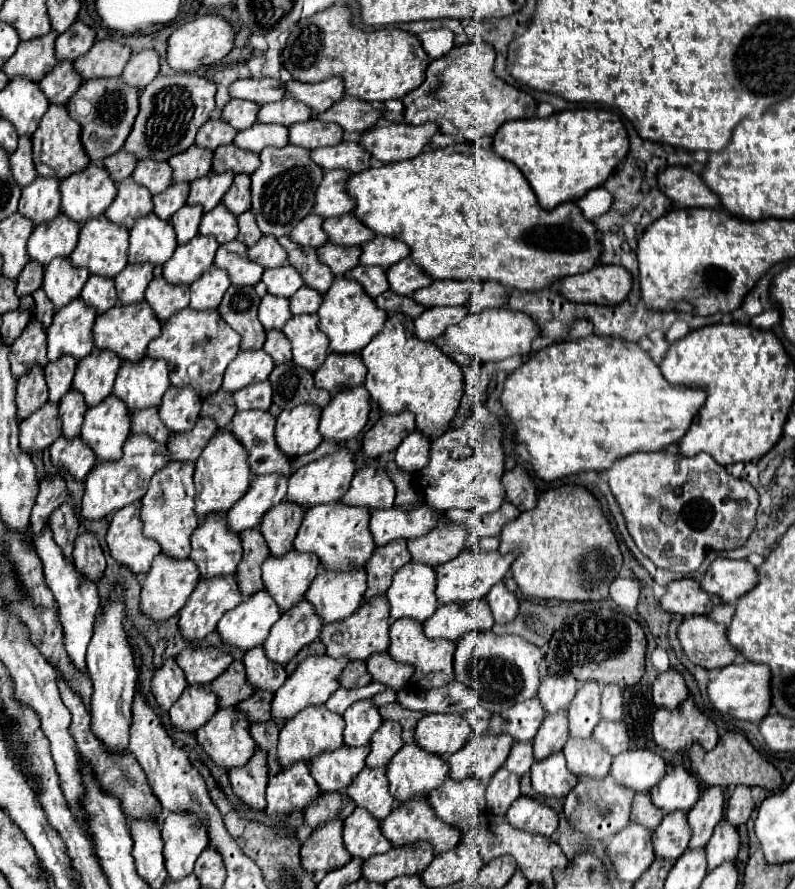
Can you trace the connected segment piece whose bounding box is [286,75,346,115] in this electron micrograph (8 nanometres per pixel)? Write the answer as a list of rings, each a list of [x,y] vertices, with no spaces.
[[[334,75],[326,81],[320,81],[320,83],[290,81],[290,83],[286,83],[286,89],[288,89],[288,95],[292,95],[294,99],[312,107],[314,115],[324,113],[328,107],[332,107],[334,103],[338,103],[346,95],[344,81],[338,75]]]

